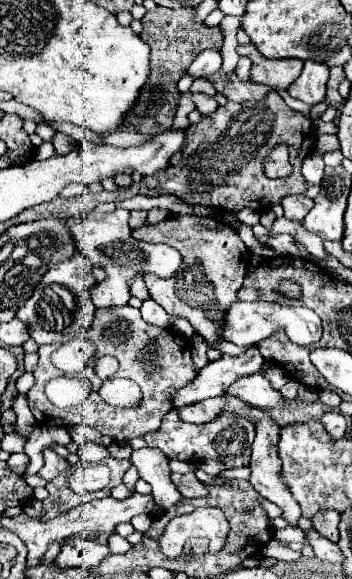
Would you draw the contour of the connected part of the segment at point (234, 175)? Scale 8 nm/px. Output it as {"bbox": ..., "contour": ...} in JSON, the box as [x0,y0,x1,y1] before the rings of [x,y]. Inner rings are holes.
{"bbox":[133,91,317,211],"contour":[[[269,91],[261,101],[227,101],[225,107],[219,107],[213,115],[203,117],[199,125],[189,127],[187,143],[183,149],[183,161],[179,165],[167,167],[155,175],[147,175],[139,181],[139,185],[133,185],[141,195],[157,197],[169,193],[193,205],[239,211],[261,201],[261,207],[267,209],[273,203],[281,203],[281,199],[289,193],[301,193],[305,189],[305,185],[301,187],[301,183],[305,183],[301,177],[301,163],[313,151],[315,137],[317,135],[311,121],[307,121],[299,111],[289,109],[277,91]],[[277,143],[289,145],[293,175],[287,179],[271,181],[263,173],[261,159]]]}

